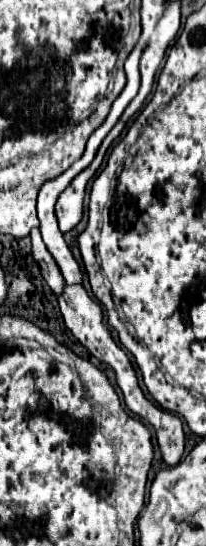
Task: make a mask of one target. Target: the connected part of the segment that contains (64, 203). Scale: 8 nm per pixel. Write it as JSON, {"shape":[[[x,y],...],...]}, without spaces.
{"shape":[[[129,103],[129,107],[125,109],[125,113],[123,113],[121,119],[117,121],[117,125],[115,125],[115,127],[111,129],[111,133],[103,139],[103,143],[101,143],[101,147],[99,147],[95,159],[91,161],[91,165],[89,165],[85,171],[81,171],[81,173],[71,181],[71,185],[63,191],[63,195],[59,197],[59,201],[57,201],[57,219],[59,219],[59,229],[61,229],[63,233],[71,231],[71,229],[81,221],[87,183],[89,183],[89,179],[95,175],[95,171],[99,169],[99,165],[103,163],[103,157],[105,157],[109,145],[113,143],[113,139],[123,131],[125,121],[129,121],[129,119],[137,113],[135,107],[137,107],[137,103],[135,103],[135,105]]]}

